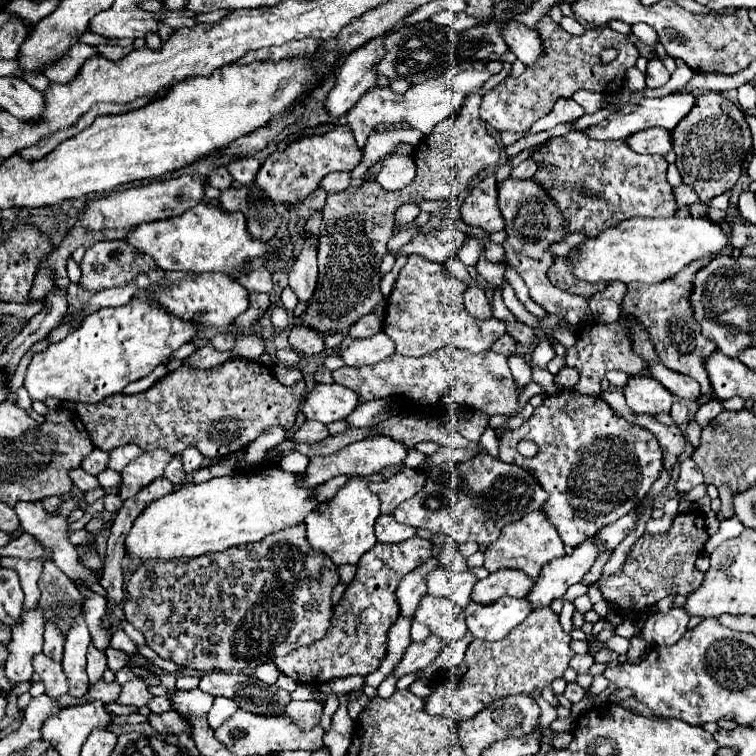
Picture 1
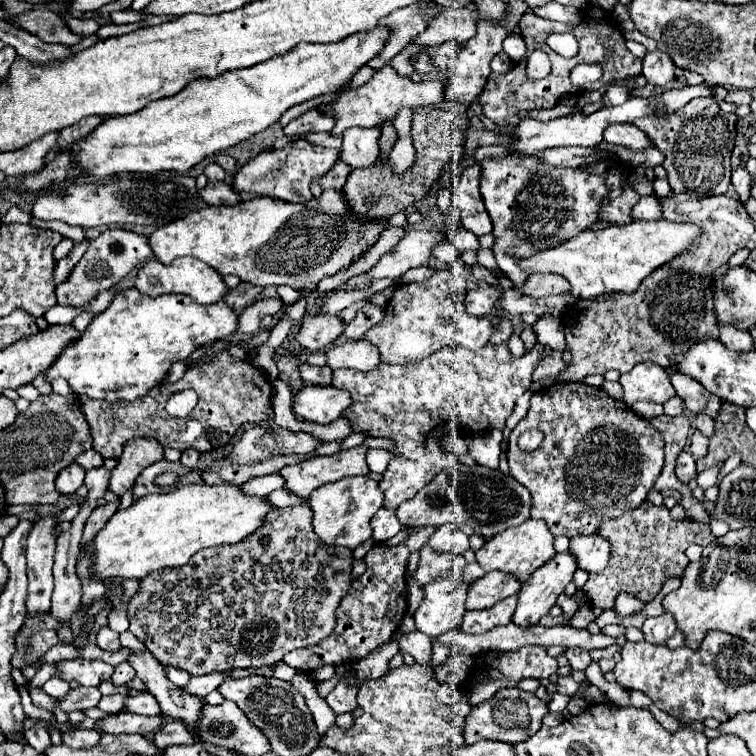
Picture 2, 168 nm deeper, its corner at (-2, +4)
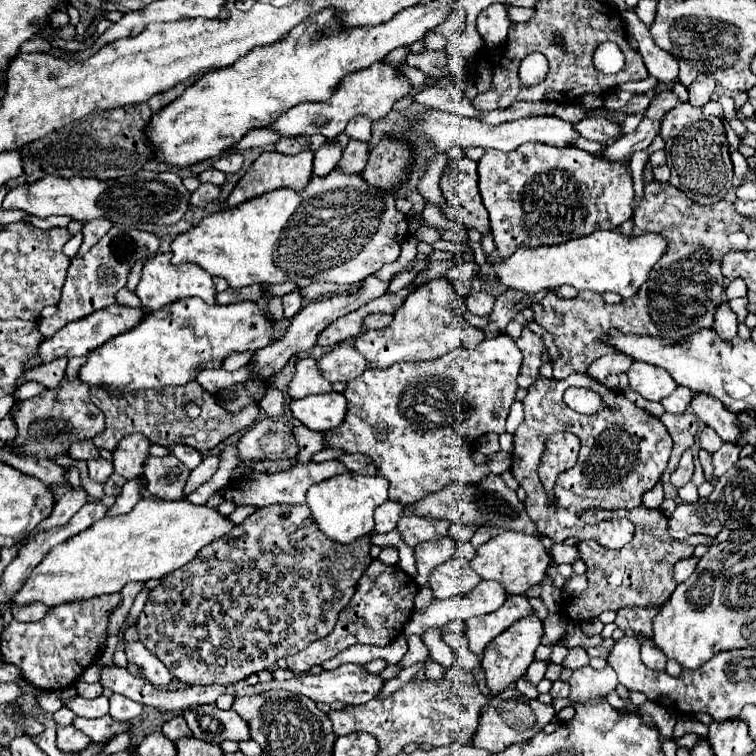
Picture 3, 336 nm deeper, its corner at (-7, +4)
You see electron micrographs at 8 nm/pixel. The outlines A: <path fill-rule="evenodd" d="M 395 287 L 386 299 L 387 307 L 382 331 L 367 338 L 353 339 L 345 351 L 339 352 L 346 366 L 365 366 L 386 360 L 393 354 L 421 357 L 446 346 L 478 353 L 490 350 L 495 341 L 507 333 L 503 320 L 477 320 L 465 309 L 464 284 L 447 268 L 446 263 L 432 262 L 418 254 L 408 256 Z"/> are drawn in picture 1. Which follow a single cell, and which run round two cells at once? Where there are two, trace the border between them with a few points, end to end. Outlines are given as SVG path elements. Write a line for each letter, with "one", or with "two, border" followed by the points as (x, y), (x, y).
A: two, border (381, 331), (392, 341), (396, 352)

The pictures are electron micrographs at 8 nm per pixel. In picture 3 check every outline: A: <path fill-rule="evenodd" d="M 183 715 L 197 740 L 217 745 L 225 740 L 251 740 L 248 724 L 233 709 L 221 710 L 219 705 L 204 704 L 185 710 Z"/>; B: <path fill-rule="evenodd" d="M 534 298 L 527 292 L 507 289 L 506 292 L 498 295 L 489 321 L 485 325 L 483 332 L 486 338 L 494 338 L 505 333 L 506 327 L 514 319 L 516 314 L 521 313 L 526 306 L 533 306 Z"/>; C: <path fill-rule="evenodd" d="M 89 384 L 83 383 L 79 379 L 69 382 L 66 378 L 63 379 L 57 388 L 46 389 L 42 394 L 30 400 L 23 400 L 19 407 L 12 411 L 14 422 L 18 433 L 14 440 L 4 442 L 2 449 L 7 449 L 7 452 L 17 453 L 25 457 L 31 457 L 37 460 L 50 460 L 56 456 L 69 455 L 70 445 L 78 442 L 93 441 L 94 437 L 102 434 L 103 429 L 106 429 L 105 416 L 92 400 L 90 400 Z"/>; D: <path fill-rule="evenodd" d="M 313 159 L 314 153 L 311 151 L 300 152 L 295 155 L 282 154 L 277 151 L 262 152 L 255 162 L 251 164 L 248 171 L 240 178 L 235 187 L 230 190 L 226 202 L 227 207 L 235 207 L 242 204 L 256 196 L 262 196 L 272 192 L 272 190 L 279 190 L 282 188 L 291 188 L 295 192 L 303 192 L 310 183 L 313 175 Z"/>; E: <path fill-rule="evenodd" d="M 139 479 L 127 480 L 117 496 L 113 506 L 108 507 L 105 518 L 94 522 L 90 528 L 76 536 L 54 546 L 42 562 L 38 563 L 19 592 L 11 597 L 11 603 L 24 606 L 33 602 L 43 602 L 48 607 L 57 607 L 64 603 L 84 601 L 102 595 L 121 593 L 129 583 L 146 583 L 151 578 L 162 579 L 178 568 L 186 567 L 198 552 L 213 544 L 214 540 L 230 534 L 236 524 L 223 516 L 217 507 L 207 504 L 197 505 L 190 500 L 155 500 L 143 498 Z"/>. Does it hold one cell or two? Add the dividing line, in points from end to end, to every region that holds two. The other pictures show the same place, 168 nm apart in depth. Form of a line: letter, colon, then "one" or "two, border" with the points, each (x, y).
A: one
B: one
C: one
D: one
E: two, border (142, 498), (129, 511), (112, 517), (105, 517)

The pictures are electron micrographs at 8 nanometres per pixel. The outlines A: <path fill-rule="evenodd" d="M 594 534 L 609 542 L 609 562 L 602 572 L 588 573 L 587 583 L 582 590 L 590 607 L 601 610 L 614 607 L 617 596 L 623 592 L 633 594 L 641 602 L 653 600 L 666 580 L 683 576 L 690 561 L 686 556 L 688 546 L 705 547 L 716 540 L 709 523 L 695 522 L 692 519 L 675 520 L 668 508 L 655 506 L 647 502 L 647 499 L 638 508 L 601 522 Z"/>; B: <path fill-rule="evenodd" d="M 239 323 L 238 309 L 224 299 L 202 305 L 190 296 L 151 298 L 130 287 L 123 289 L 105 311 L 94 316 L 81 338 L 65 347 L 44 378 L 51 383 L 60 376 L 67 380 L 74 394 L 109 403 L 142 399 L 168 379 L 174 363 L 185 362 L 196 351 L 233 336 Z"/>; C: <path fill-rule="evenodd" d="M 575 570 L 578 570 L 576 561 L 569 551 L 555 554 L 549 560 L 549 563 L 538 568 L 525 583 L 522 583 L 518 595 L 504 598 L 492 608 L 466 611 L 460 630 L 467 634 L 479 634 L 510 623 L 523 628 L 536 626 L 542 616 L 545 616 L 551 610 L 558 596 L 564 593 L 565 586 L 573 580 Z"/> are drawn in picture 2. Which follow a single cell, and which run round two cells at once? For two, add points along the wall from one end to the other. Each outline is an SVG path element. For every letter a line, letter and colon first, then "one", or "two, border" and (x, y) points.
A: one
B: one
C: two, border (518, 595), (516, 606), (510, 618), (511, 622)

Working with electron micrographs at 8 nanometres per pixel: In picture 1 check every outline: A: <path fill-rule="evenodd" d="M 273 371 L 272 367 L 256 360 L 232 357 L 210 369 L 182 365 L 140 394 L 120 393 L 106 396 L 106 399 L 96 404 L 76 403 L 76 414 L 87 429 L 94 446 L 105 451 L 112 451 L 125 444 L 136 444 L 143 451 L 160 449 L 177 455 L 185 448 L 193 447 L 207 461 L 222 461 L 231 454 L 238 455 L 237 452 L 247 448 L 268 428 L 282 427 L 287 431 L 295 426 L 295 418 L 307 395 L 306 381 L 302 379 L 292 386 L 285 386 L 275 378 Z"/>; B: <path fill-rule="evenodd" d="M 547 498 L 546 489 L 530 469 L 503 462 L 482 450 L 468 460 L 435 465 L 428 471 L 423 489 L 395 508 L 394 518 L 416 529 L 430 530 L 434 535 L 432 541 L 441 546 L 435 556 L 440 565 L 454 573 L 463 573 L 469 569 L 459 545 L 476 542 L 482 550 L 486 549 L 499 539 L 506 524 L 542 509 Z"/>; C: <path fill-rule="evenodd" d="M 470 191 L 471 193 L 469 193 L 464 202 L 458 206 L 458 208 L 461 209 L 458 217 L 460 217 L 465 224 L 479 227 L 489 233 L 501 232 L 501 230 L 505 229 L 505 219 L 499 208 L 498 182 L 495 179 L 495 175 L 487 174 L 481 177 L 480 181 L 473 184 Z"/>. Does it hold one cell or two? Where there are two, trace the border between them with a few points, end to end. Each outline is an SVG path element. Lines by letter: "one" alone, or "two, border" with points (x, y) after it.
A: one
B: two, border (434, 535), (447, 535), (460, 544)
C: one

